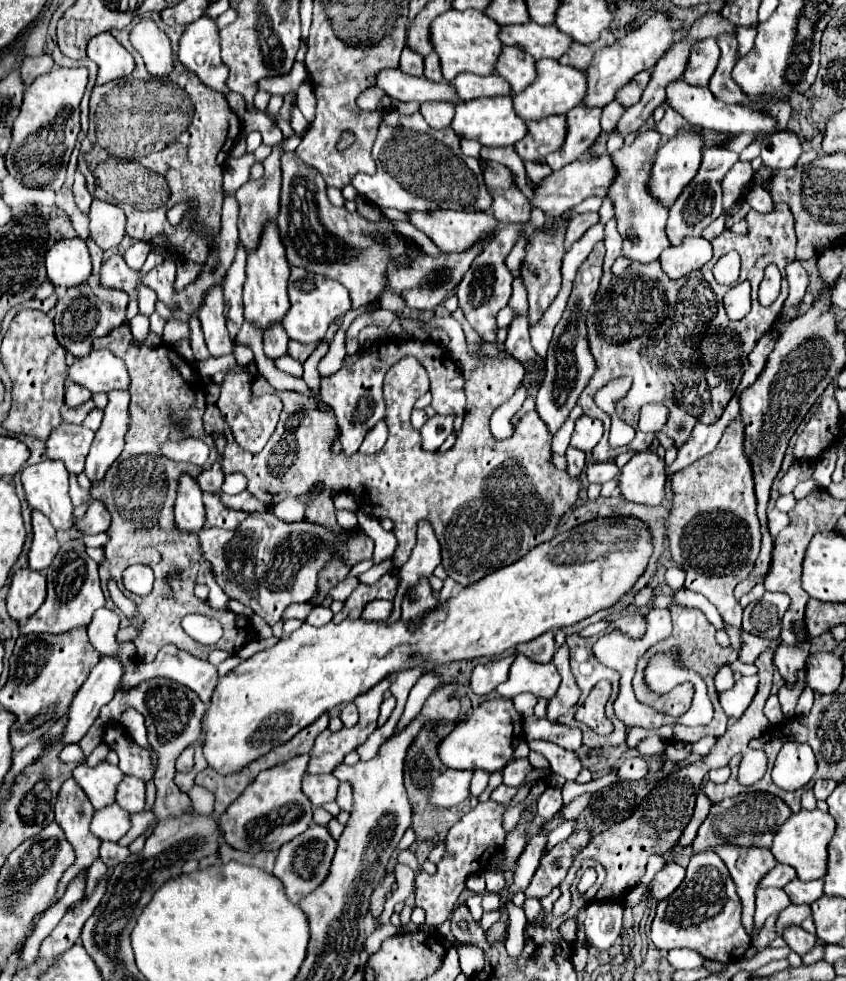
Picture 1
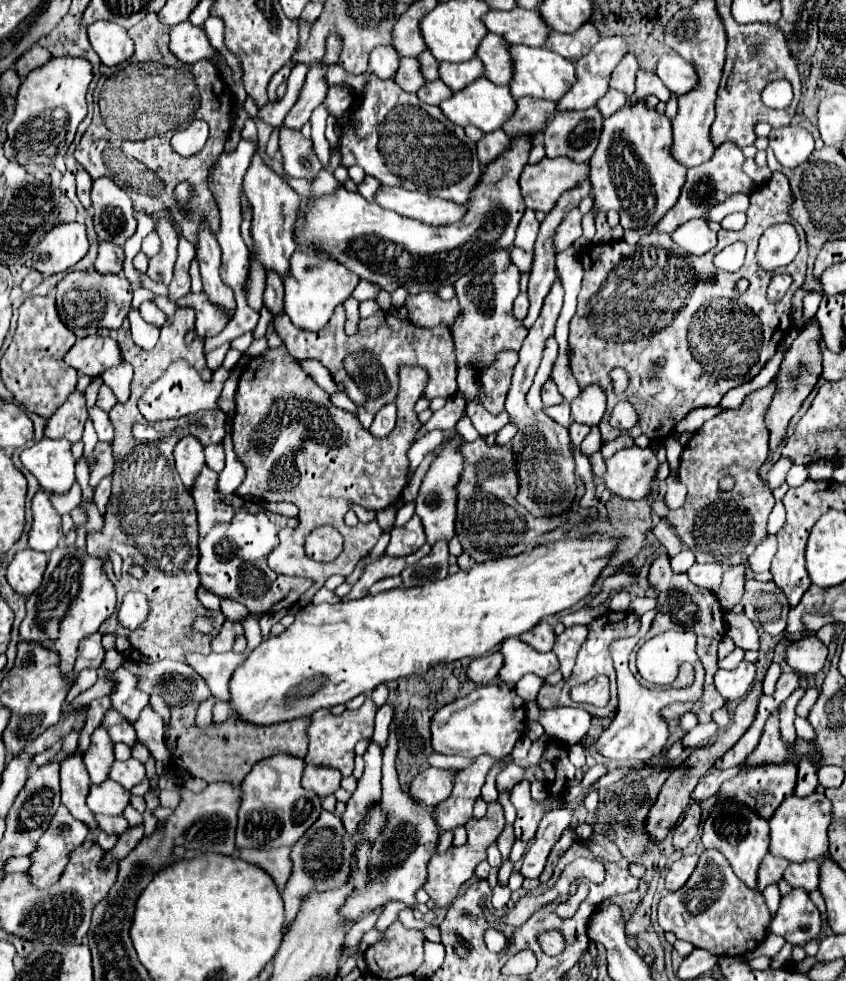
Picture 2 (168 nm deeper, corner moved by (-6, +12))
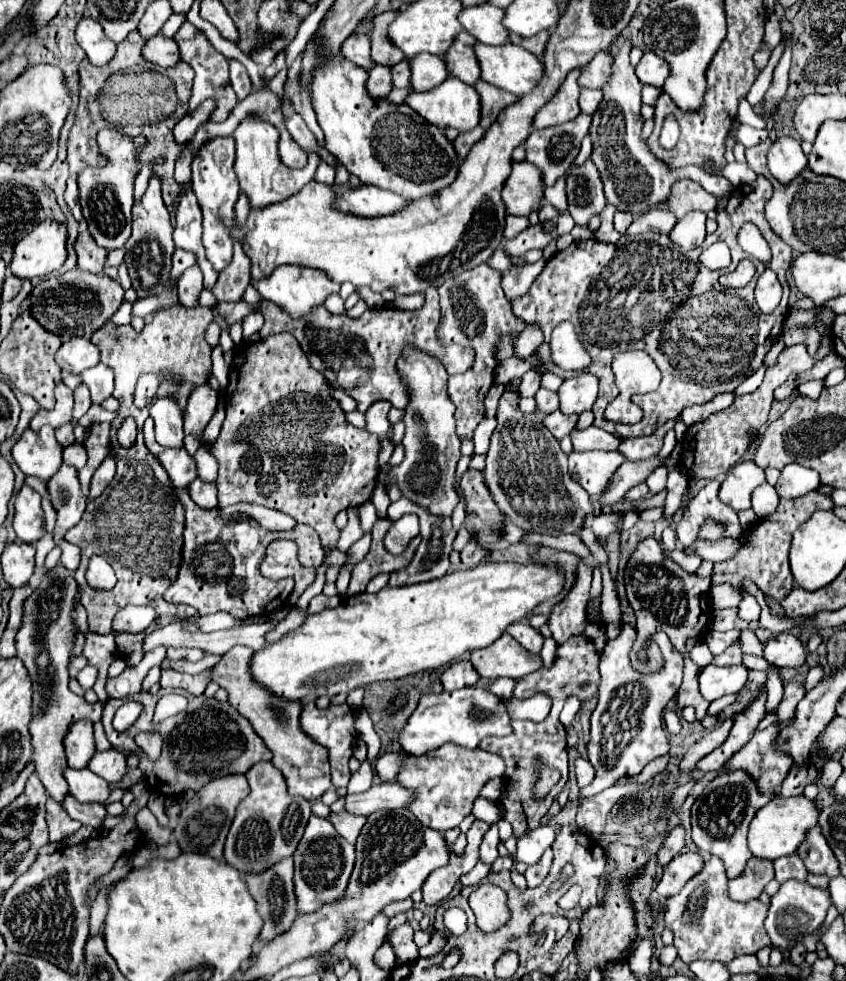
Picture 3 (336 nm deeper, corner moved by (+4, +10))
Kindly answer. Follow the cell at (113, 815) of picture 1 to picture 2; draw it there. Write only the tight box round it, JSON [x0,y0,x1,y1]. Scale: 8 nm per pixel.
[88,779,130,815]

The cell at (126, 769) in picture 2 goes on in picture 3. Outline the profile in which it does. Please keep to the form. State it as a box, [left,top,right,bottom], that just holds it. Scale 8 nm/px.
[88,751,126,783]

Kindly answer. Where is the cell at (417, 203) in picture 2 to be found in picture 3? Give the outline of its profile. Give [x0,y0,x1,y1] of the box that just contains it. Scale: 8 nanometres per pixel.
[336,185,408,217]

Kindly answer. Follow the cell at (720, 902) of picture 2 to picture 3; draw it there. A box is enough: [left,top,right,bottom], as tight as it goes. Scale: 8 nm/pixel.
[664,857,770,963]

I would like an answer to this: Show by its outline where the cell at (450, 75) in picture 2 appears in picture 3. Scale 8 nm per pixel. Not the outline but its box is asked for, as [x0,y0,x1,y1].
[410,53,450,91]

